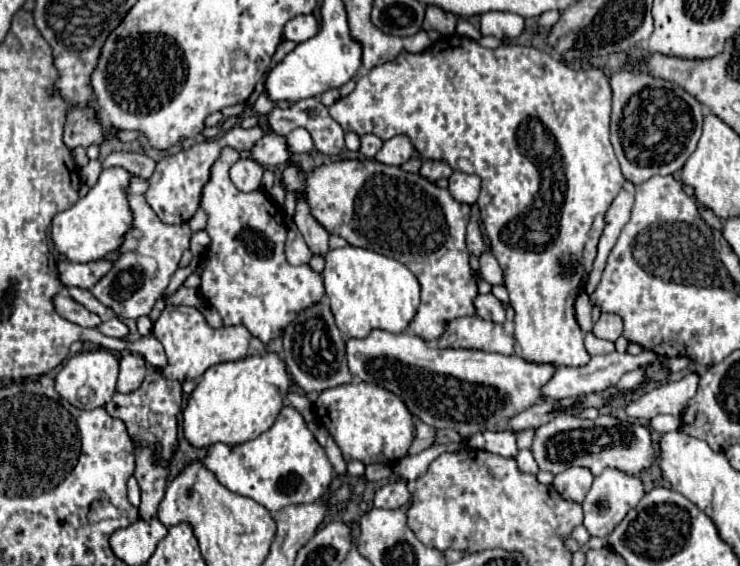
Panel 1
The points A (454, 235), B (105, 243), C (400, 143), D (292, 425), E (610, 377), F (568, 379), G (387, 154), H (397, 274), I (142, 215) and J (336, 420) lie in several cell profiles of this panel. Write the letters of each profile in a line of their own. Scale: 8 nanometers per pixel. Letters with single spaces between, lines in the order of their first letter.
A
B
C G
D
E F
H
I
J

